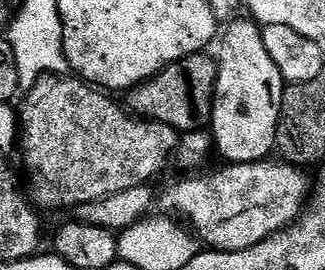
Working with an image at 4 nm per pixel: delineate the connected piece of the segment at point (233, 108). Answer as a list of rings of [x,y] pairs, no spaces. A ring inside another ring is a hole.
[[[237,18],[228,25],[229,33],[225,36],[225,45],[219,55],[217,70],[217,95],[211,105],[211,140],[221,151],[221,156],[230,165],[255,164],[270,159],[273,147],[277,144],[277,127],[283,124],[283,103],[281,95],[287,91],[287,85],[279,66],[271,58],[265,45],[262,29],[252,19]]]

